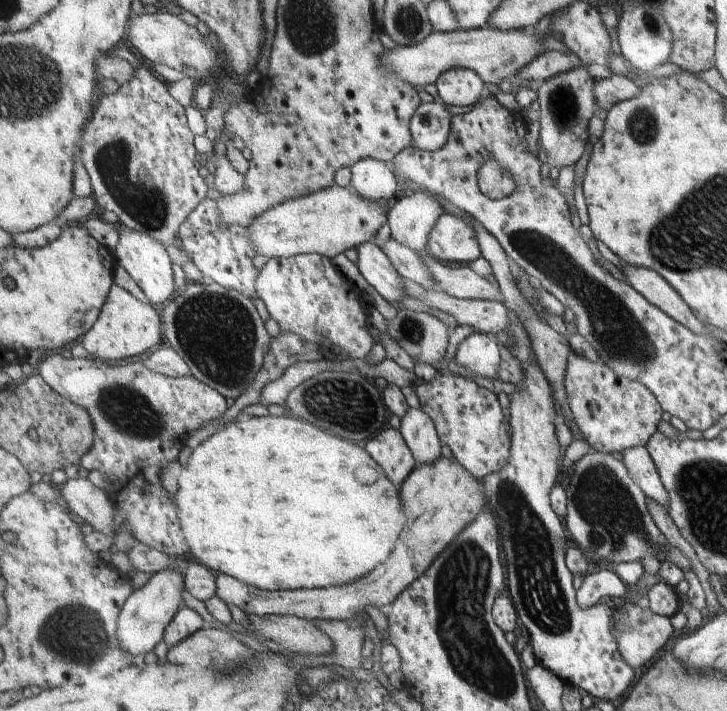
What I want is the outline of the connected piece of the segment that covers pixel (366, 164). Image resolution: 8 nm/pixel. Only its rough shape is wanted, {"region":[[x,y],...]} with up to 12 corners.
{"region":[[363,159],[351,188],[375,202],[401,194],[391,165]]}

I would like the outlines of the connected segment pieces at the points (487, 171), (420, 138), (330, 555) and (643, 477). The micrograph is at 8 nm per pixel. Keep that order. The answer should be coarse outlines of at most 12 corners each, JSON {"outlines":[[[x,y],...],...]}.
{"outlines":[[[497,160],[479,169],[480,188],[493,200],[511,196],[517,180]],[[422,103],[411,120],[413,146],[433,152],[451,136],[454,116]],[[293,414],[195,447],[190,558],[345,586],[391,554],[401,488]],[[647,447],[627,448],[623,464],[646,496],[668,508],[669,492]]]}

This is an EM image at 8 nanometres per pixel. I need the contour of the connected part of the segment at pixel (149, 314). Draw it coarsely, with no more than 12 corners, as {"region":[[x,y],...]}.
{"region":[[114,284],[81,339],[91,357],[134,360],[164,343],[160,308]]}

